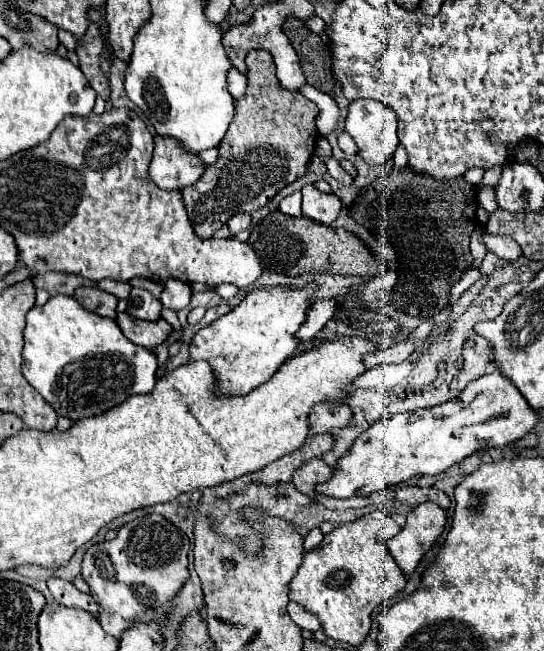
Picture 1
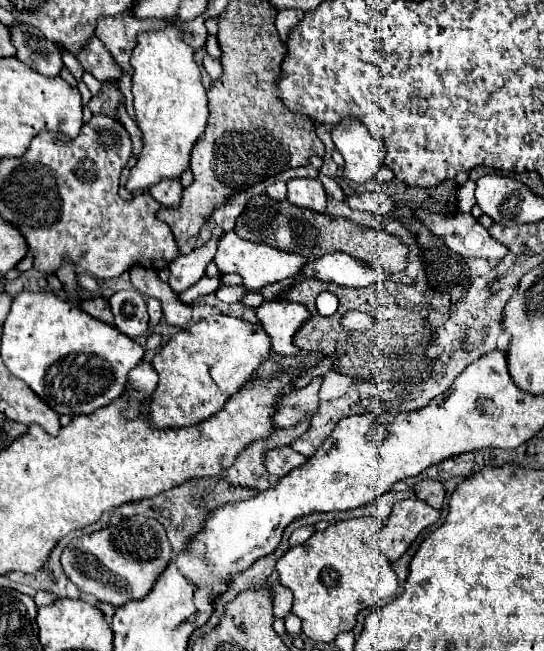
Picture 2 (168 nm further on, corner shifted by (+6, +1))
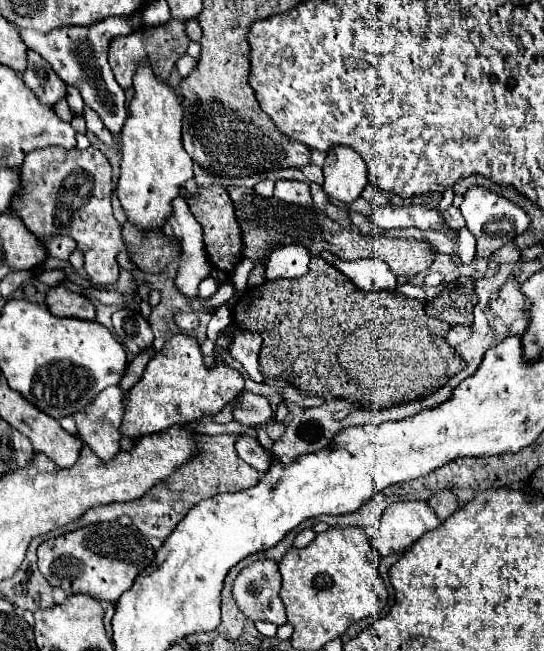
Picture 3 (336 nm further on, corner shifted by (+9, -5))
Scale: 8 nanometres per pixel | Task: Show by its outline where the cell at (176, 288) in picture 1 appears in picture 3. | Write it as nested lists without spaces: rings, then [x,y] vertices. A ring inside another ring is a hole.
[[[143,351],[133,361],[129,361],[127,367],[125,367],[125,375],[123,375],[123,381],[121,381],[119,387],[121,389],[131,389],[141,379],[141,373],[143,373],[143,369],[145,369],[145,365],[147,365],[149,359],[151,359],[149,351]]]

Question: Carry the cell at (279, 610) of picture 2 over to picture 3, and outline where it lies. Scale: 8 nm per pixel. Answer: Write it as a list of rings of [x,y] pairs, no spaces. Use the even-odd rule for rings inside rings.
[[[263,559],[241,569],[233,581],[231,595],[249,621],[269,621],[283,625],[285,607],[279,599],[281,575],[277,561]]]

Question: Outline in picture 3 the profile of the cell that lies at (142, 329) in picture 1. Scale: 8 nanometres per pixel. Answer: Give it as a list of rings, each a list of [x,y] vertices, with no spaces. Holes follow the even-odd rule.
[[[53,285],[45,291],[45,305],[57,317],[75,319],[95,319],[95,309],[91,301],[79,293],[73,293],[65,285]]]

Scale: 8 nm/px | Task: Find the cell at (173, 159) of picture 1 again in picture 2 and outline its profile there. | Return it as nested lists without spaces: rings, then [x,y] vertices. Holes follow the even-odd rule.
[[[180,179],[176,181],[160,181],[160,185],[152,185],[152,189],[148,191],[160,205],[164,207],[176,207],[180,203],[182,197],[182,183]]]

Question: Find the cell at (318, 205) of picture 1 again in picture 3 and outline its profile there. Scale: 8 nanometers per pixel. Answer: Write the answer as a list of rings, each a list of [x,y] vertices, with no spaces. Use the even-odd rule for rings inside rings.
[[[275,181],[275,193],[277,199],[285,203],[295,203],[295,205],[311,205],[311,193],[309,185],[301,181]]]

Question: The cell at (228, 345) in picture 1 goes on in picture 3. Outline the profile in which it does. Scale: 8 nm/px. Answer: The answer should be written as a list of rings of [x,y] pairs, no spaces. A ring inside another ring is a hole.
[[[175,335],[159,353],[151,357],[141,381],[127,391],[123,399],[125,413],[119,431],[125,437],[137,439],[143,435],[159,433],[173,425],[211,417],[219,413],[229,401],[233,401],[241,389],[243,377],[239,371],[219,363],[215,363],[213,369],[207,369],[203,365],[197,341],[189,335]]]

